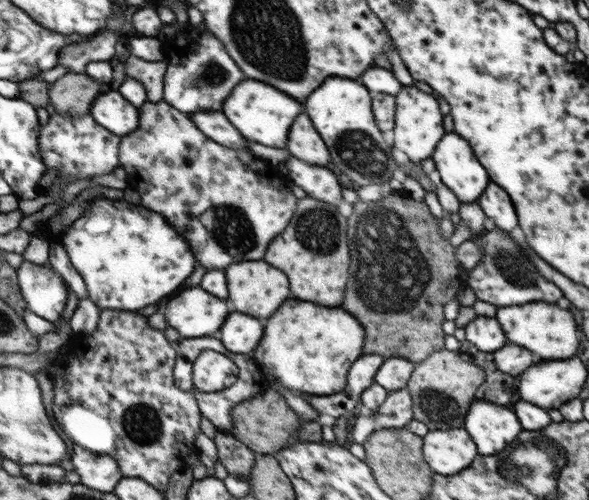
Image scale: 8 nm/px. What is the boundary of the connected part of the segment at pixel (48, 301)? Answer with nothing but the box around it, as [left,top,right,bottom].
[17,260,68,323]

